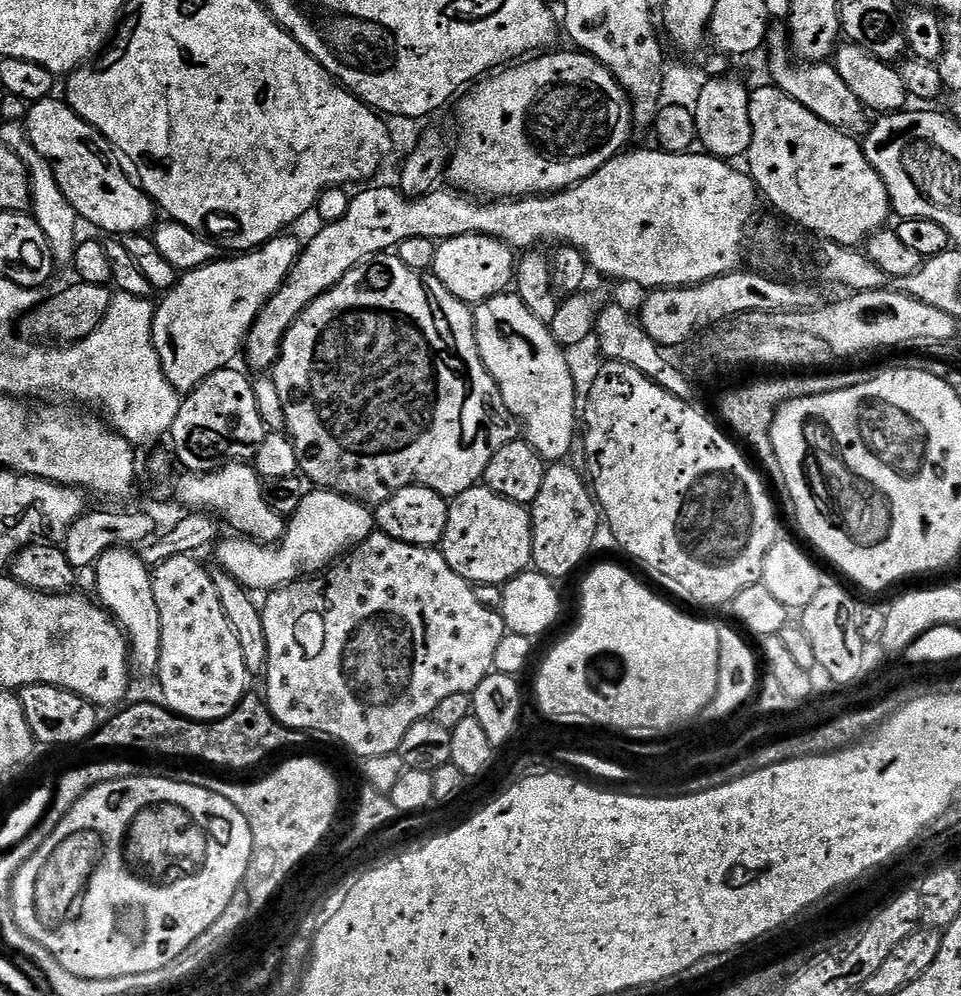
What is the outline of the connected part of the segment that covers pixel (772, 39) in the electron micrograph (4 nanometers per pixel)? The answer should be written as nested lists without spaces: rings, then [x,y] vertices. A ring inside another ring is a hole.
[[[773,23],[769,27],[767,52],[768,68],[772,71],[771,83],[781,88],[790,98],[794,98],[794,102],[802,102],[802,106],[806,106],[806,110],[810,110],[810,114],[815,116],[817,121],[830,122],[830,126],[842,128],[849,134],[855,133],[855,128],[865,127],[866,109],[854,94],[854,90],[850,90],[850,86],[842,82],[838,70],[831,63],[797,62],[790,47],[790,33],[783,23]]]

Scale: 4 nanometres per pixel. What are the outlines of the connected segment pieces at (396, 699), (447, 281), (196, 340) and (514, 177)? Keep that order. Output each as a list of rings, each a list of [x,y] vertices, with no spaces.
[[[376,530],[371,536],[366,537],[364,541],[356,545],[347,554],[341,556],[334,564],[325,571],[317,575],[311,575],[305,579],[295,580],[290,584],[285,584],[284,587],[278,588],[275,591],[269,591],[266,598],[268,601],[263,601],[262,604],[262,626],[266,626],[266,646],[268,647],[268,666],[266,669],[266,677],[268,676],[268,692],[266,691],[266,703],[268,709],[272,712],[272,717],[280,724],[285,724],[287,728],[291,728],[297,732],[311,734],[311,732],[321,732],[324,736],[333,736],[340,744],[345,744],[350,751],[356,756],[364,756],[363,758],[371,758],[373,756],[390,756],[399,753],[402,746],[402,738],[406,738],[406,730],[410,730],[410,726],[414,726],[414,722],[419,720],[427,720],[431,717],[434,710],[438,710],[438,705],[453,694],[473,693],[476,687],[484,681],[487,676],[492,675],[494,671],[494,653],[498,650],[498,642],[502,642],[502,638],[506,634],[504,626],[504,617],[499,611],[494,608],[482,606],[482,602],[478,602],[478,598],[474,595],[474,587],[468,581],[454,570],[450,570],[450,562],[446,562],[443,551],[437,550],[432,546],[423,544],[407,544],[401,540],[390,538],[385,532]]]
[[[455,236],[449,240],[439,241],[436,244],[436,253],[434,254],[430,272],[431,275],[438,278],[438,282],[442,282],[442,286],[446,286],[446,290],[450,290],[450,294],[454,294],[469,306],[475,306],[492,296],[501,295],[507,289],[504,287],[507,284],[509,287],[513,283],[517,263],[518,260],[513,249],[492,236]]]
[[[292,234],[275,236],[255,250],[245,251],[245,256],[232,256],[229,260],[217,258],[210,264],[203,264],[201,268],[183,273],[175,286],[161,299],[165,300],[155,305],[156,317],[152,323],[154,346],[162,362],[162,370],[177,392],[187,394],[194,391],[207,376],[229,367],[239,352],[241,355],[248,339],[248,331],[264,309],[264,303],[283,286],[300,257],[301,241],[288,235]]]
[[[579,50],[556,51],[489,74],[459,97],[460,109],[456,116],[464,123],[464,129],[454,140],[446,173],[447,183],[452,183],[449,185],[453,189],[480,198],[519,198],[563,192],[625,151],[627,144],[624,143],[634,132],[634,125],[632,101],[624,87],[612,77],[609,68],[603,68],[592,56]]]

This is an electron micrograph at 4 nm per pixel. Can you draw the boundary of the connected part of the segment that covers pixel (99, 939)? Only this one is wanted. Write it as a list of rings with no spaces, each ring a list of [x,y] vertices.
[[[137,774],[134,778],[111,780],[105,784],[94,786],[81,798],[62,822],[42,842],[42,846],[16,872],[10,889],[12,900],[11,919],[16,921],[21,932],[31,940],[39,940],[40,945],[50,950],[60,963],[78,978],[105,980],[106,978],[122,978],[126,974],[150,974],[150,970],[162,970],[170,962],[174,962],[196,939],[206,934],[206,930],[221,917],[226,906],[234,897],[234,892],[242,887],[244,879],[250,876],[254,864],[254,845],[250,826],[246,818],[222,794],[210,794],[210,790],[202,790],[202,786],[194,786],[186,782],[170,780],[167,776],[155,774]]]

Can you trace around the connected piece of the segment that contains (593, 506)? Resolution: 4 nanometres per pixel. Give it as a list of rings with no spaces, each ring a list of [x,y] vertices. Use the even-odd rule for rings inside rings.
[[[552,462],[544,469],[544,477],[542,478],[542,490],[538,490],[538,498],[534,498],[534,502],[530,506],[532,514],[532,562],[535,571],[541,572],[544,576],[550,577],[550,579],[560,582],[563,581],[563,576],[568,576],[584,559],[588,556],[588,551],[592,548],[592,543],[596,540],[596,527],[601,527],[602,516],[598,511],[598,505],[594,499],[594,493],[590,487],[589,481],[585,479],[581,472],[571,467],[568,462]]]

